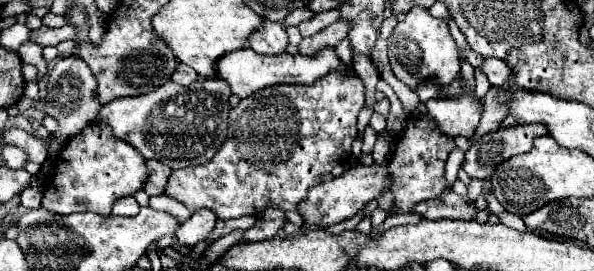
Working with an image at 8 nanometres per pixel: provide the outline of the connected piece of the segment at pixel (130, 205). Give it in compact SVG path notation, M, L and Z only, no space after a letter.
M125 196L125 198L119 198L115 204L113 204L113 214L115 216L137 216L139 212L139 204L133 196Z

